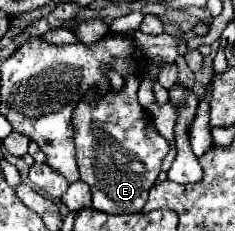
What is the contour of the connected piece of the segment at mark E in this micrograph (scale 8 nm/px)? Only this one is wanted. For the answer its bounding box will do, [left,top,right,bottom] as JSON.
[73,72,169,214]

